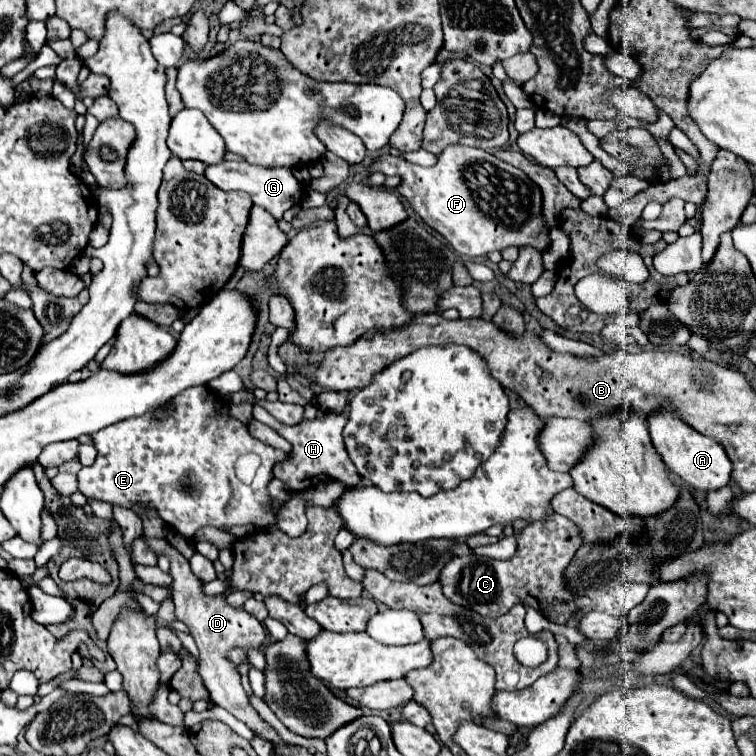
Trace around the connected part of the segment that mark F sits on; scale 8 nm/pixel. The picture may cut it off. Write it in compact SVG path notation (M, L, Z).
M451 145L439 155L435 167L419 167L401 157L385 155L371 165L371 171L383 171L387 177L399 175L401 183L397 191L463 257L481 257L507 247L533 247L539 253L549 251L551 239L543 219L541 189L521 169L499 161L487 151Z

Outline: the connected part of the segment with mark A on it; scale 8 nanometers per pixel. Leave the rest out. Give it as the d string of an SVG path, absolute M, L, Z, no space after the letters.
M677 411L673 413L657 413L649 417L649 435L655 451L661 455L667 469L685 481L687 487L695 491L715 491L731 483L731 461L723 449L723 445L711 437L705 437L679 421Z

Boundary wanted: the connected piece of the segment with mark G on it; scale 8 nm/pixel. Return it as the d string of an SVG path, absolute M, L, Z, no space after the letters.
M223 161L219 165L211 165L205 169L203 173L215 187L223 189L223 191L245 191L253 197L253 203L267 209L277 221L283 217L283 213L297 205L303 197L303 187L299 185L299 181L293 177L289 167L259 167L247 161L235 163L235 161Z

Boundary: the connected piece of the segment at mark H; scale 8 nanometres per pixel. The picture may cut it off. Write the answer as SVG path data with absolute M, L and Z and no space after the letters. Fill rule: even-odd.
M263 407L253 409L253 417L265 425L269 425L273 431L277 431L283 439L287 439L293 445L293 451L289 455L289 459L285 459L283 463L279 463L275 467L275 477L281 479L285 485L289 485L291 491L305 491L309 487L315 487L321 481L341 481L347 487L357 487L363 477L359 475L357 467L353 465L353 461L347 455L345 449L345 441L343 441L343 427L347 423L347 413L325 413L321 419L313 419L307 421L303 419L299 425L289 427L279 423L273 415L269 415Z

